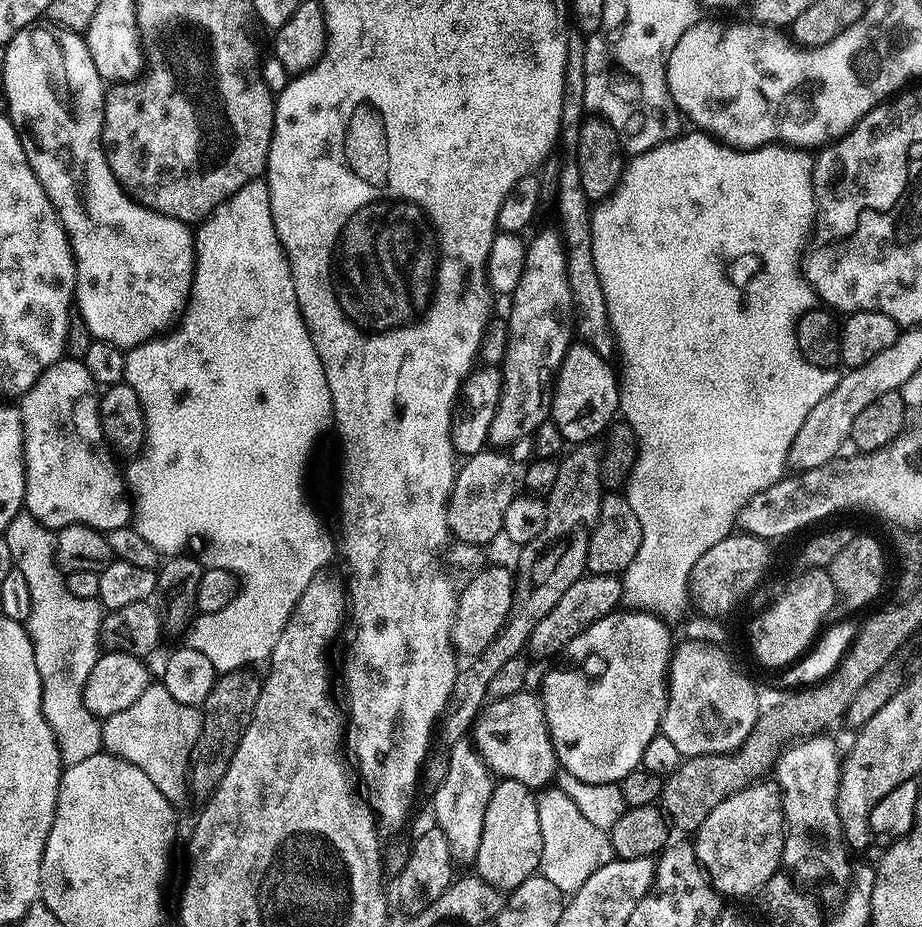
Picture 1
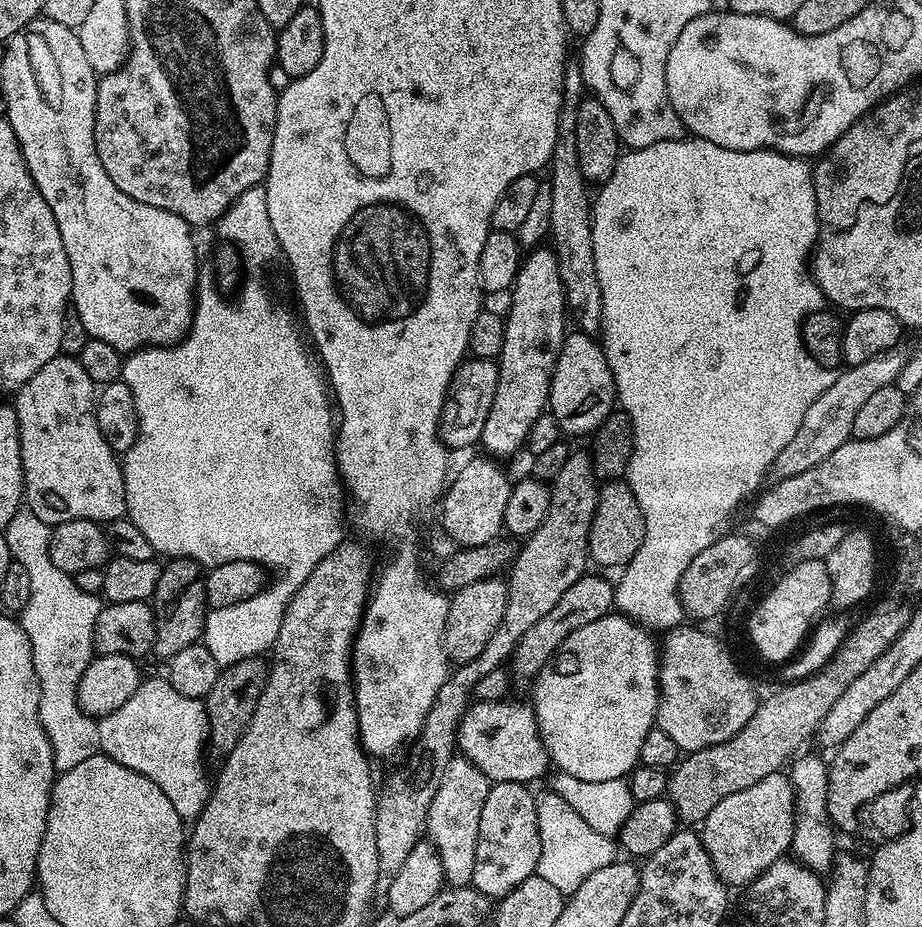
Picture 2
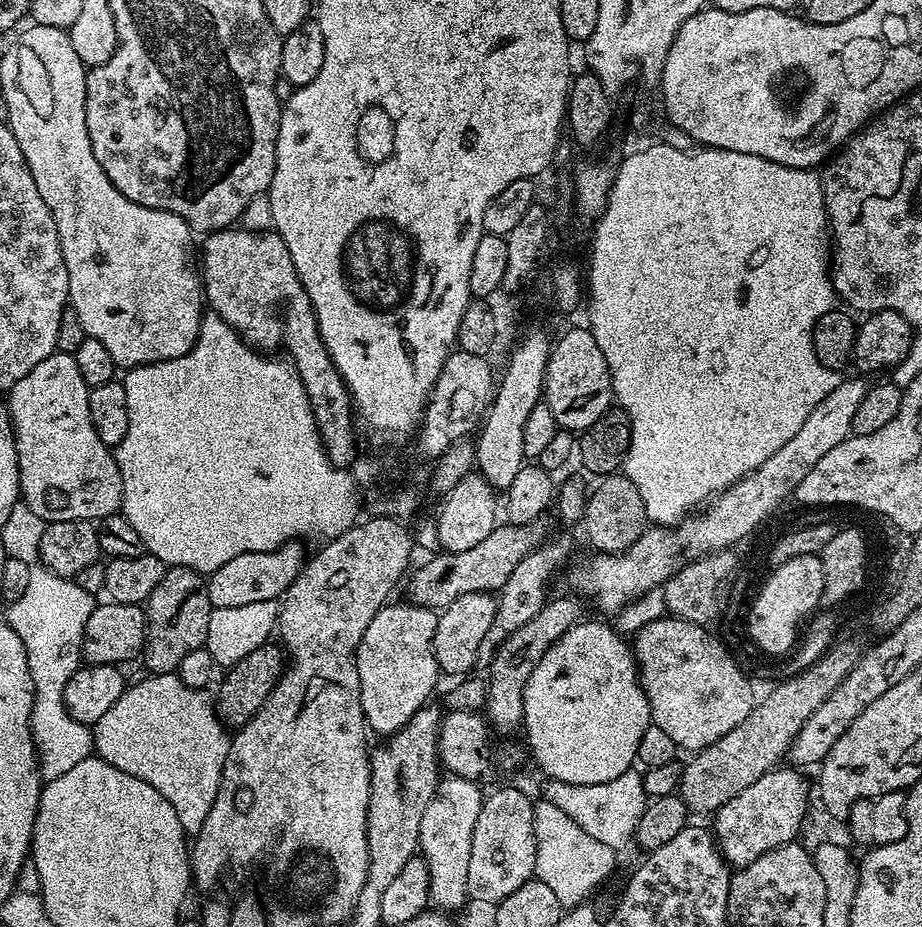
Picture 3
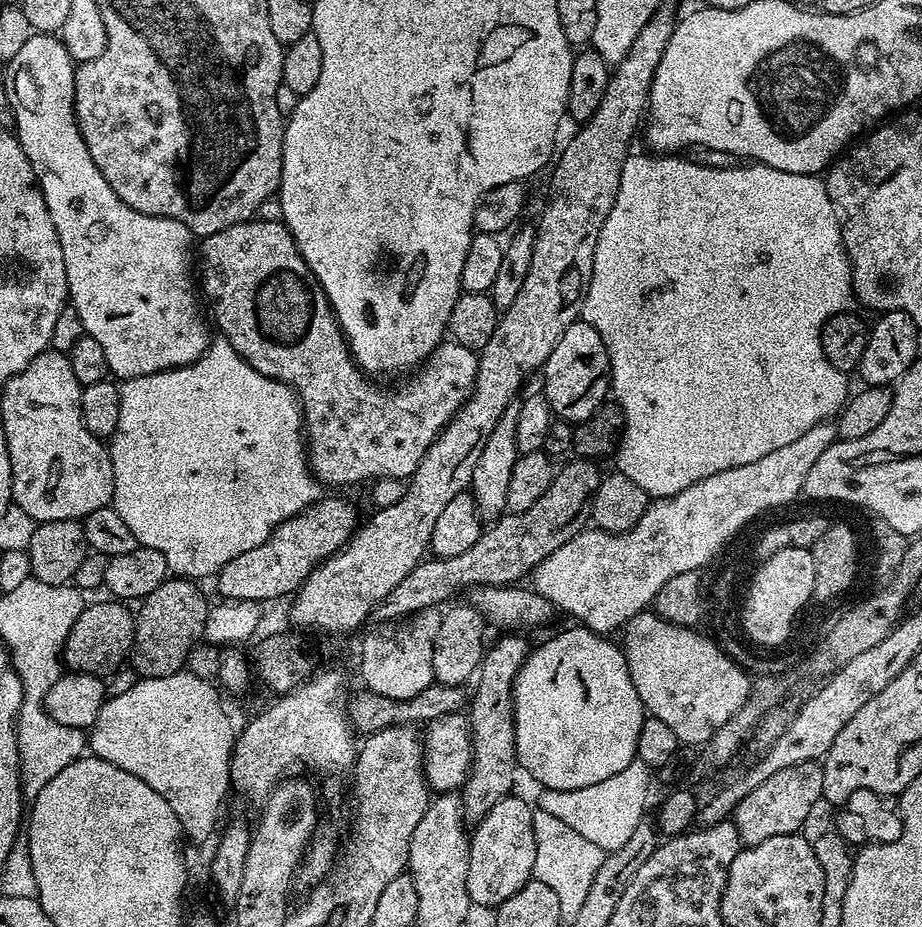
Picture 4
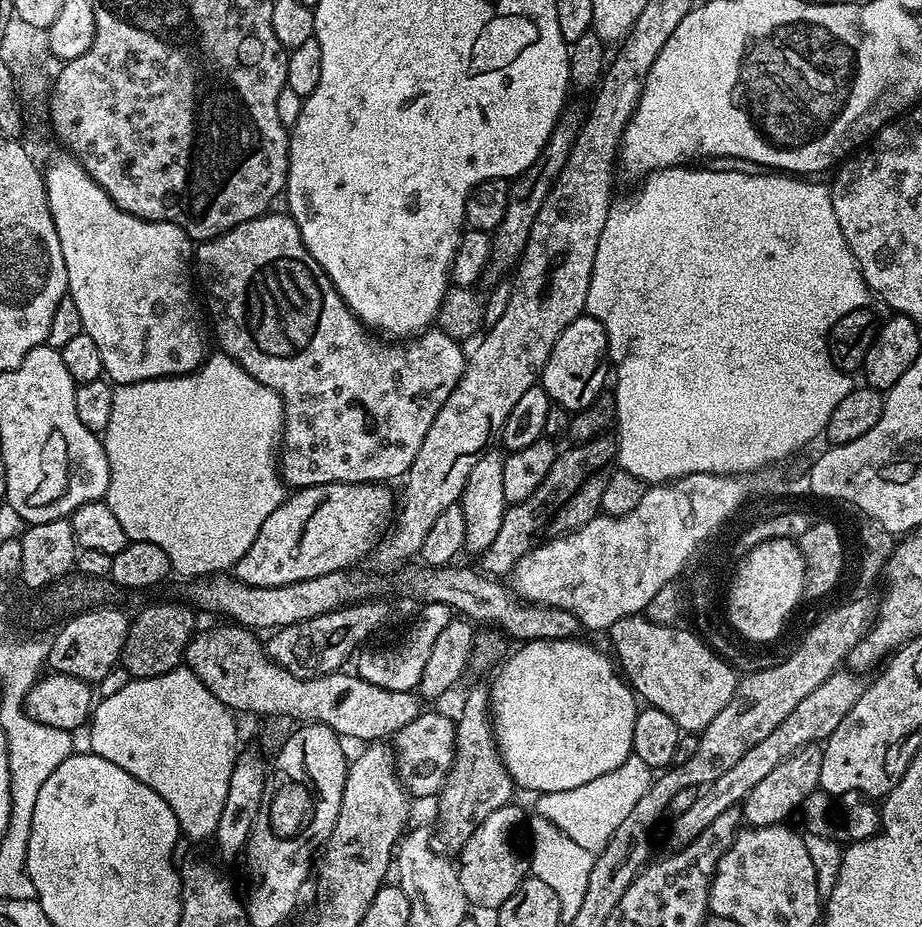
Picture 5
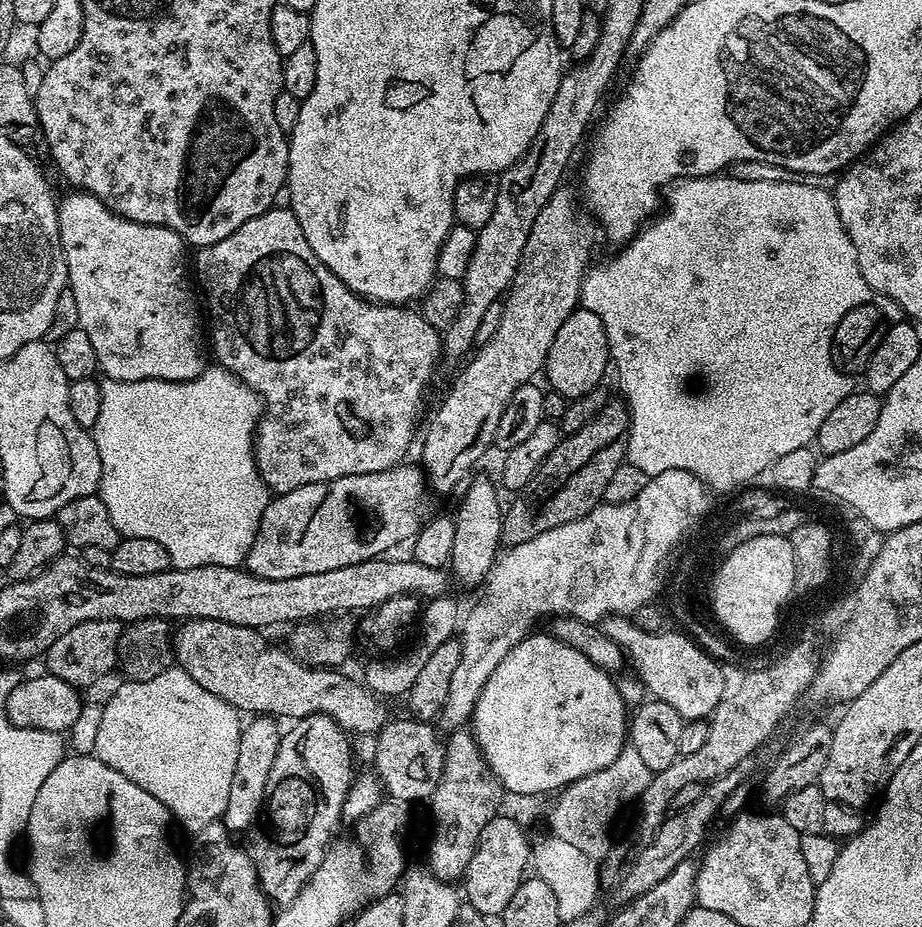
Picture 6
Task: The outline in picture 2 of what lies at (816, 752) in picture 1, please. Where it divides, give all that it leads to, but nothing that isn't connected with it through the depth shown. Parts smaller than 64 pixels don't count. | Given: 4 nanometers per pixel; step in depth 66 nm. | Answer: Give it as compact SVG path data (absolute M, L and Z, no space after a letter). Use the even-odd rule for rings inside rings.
M816 756L805 760L797 759L791 765L790 779L796 792L796 825L792 835L791 855L801 864L817 874L824 874L831 869L836 840L832 837L834 825L828 818L826 794L828 793L828 764ZM797 763L797 764L796 764ZM796 764L796 765L795 765ZM833 847L833 848L832 848Z

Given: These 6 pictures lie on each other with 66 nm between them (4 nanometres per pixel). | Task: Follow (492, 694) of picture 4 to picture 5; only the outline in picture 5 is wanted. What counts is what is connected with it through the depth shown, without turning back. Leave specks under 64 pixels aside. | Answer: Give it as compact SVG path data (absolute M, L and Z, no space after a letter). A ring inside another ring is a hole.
M476 684L469 690L464 709L456 720L456 757L438 797L440 832L445 842L455 850L462 849L479 824L486 822L494 810L509 804L513 799L512 791L512 775L506 770L496 746L496 733L492 730L489 685Z

